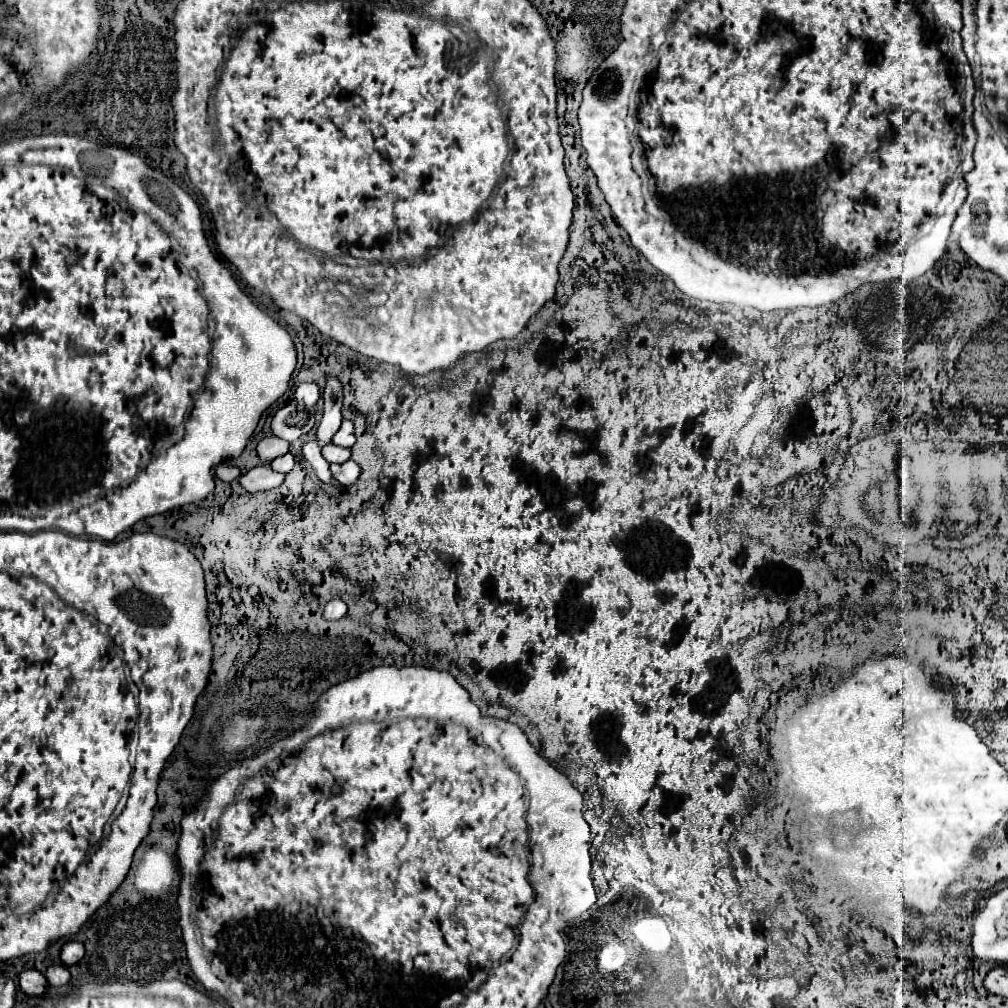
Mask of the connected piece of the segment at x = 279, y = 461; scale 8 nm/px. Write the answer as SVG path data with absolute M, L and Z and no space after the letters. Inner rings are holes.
M287 452L287 454L281 456L281 458L275 458L275 460L271 462L271 468L273 468L275 472L283 472L283 474L291 472L291 468L293 468L293 456L291 456L291 452Z

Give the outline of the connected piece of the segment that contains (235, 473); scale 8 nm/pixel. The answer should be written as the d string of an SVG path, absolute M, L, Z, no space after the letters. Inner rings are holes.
M219 464L215 468L215 476L219 480L223 480L223 482L233 482L233 480L237 480L241 476L241 470L237 466L231 466L231 464Z

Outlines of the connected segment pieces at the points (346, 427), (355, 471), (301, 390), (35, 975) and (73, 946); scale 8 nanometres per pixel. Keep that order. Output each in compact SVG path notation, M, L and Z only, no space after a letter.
M343 420L341 428L337 430L337 434L333 436L331 440L333 444L337 446L345 446L345 448L351 448L355 444L355 434L353 434L353 424L349 420Z
M347 460L343 464L331 464L331 472L333 472L333 478L343 484L343 486L349 486L353 482L357 482L359 474L361 474L361 468L353 462L353 460Z
M299 384L295 390L295 398L305 404L307 408L313 408L315 402L319 400L319 386L317 384Z
M23 970L21 976L19 976L19 986L21 986L21 990L23 990L25 994L29 994L29 996L39 996L39 994L45 992L47 980L45 980L45 976L43 976L41 972L37 972L37 970Z
M67 942L63 948L61 948L61 962L65 966L73 966L77 964L85 954L85 948L81 942Z

